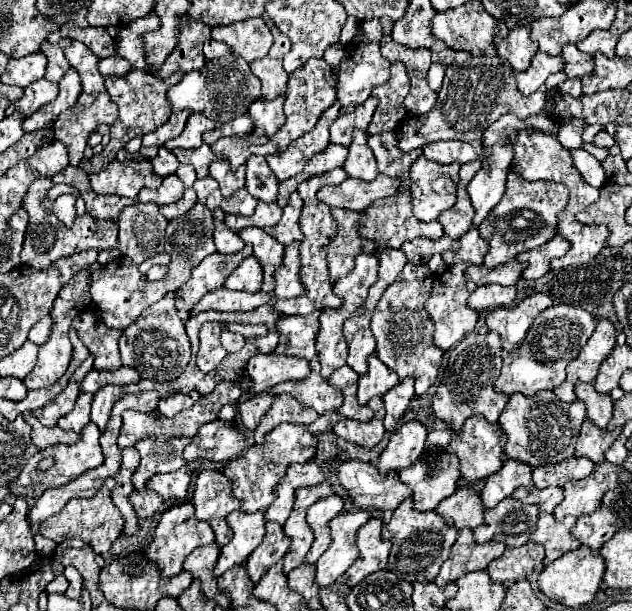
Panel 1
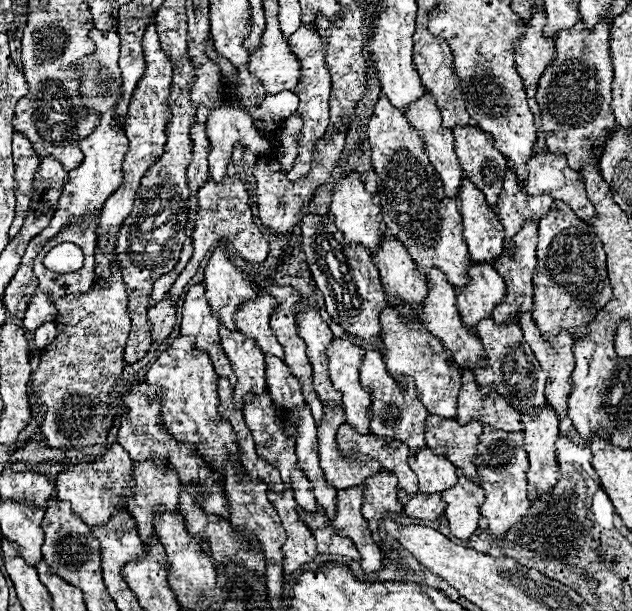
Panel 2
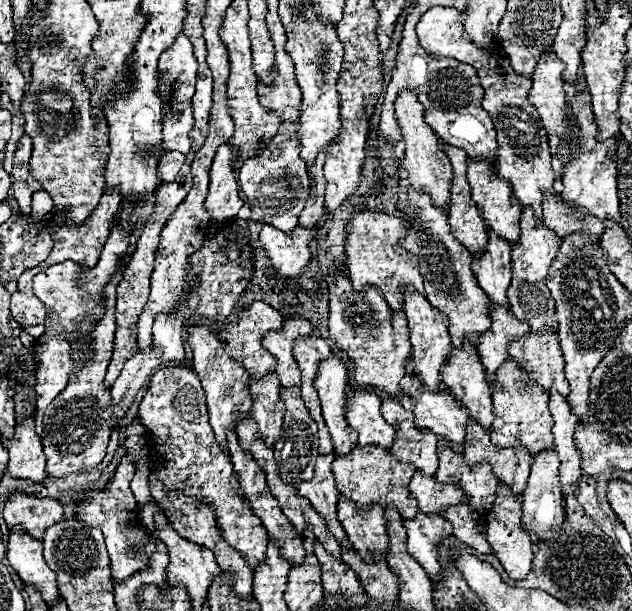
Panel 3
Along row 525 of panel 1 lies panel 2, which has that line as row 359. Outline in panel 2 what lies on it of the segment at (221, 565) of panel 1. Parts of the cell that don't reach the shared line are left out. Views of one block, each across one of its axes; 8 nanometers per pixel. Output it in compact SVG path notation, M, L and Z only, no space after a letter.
M220 326L222 348L234 368L238 384L234 386L234 408L244 408L246 396L258 396L266 392L264 382L264 354L252 344L252 338L246 338L240 332L232 332Z

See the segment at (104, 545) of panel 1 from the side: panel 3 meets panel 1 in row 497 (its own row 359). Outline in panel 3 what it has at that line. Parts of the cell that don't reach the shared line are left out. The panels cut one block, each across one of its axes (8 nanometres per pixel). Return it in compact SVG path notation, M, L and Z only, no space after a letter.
M114 276L112 284L108 284L104 292L106 314L102 320L98 320L96 330L92 332L92 344L94 344L92 362L80 368L80 372L72 374L68 388L56 400L52 400L52 404L44 412L42 444L44 444L44 454L48 456L46 472L52 478L66 478L70 474L90 472L106 456L106 446L110 440L112 400L110 400L110 390L104 388L104 376L106 376L106 368L110 364L112 350L114 350L114 330L116 330L114 308L116 308L116 284L118 282L120 282L120 276Z

